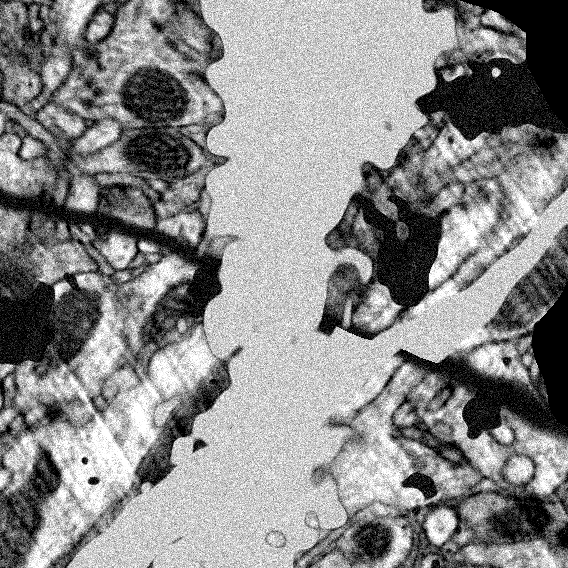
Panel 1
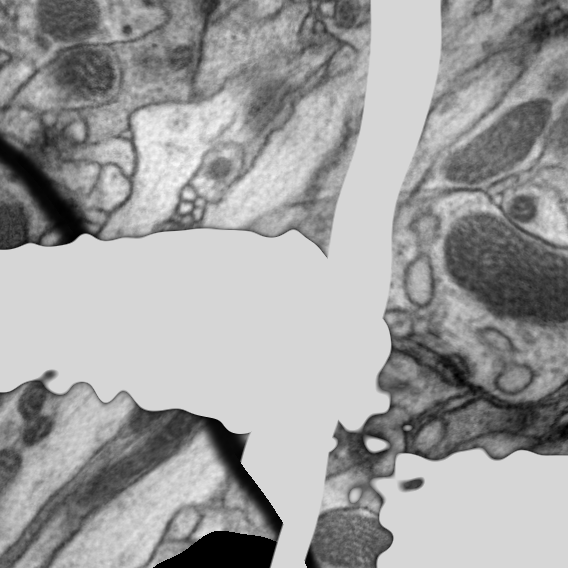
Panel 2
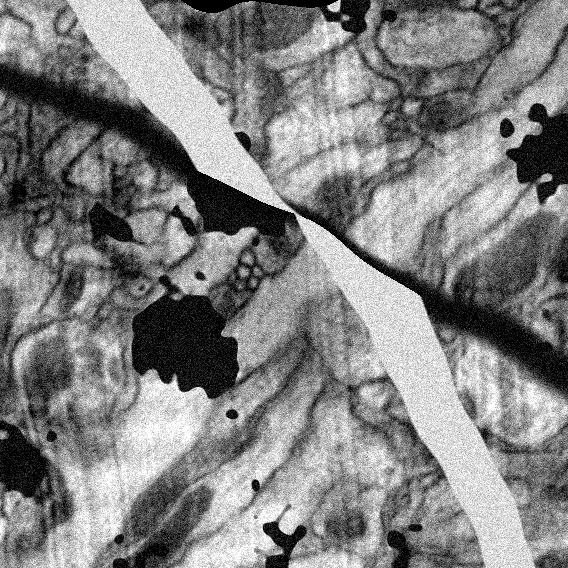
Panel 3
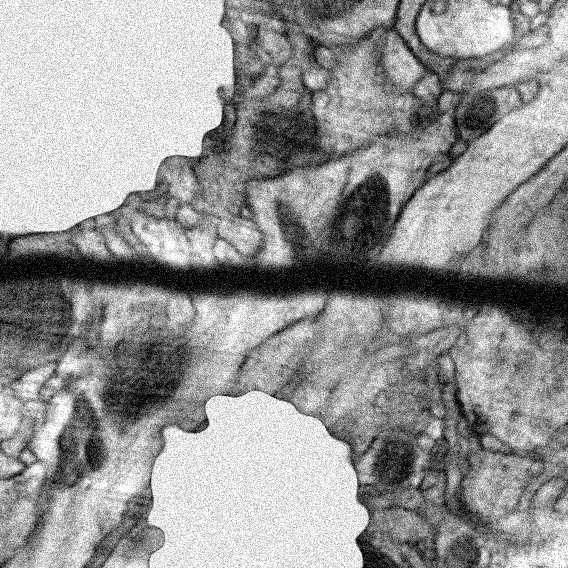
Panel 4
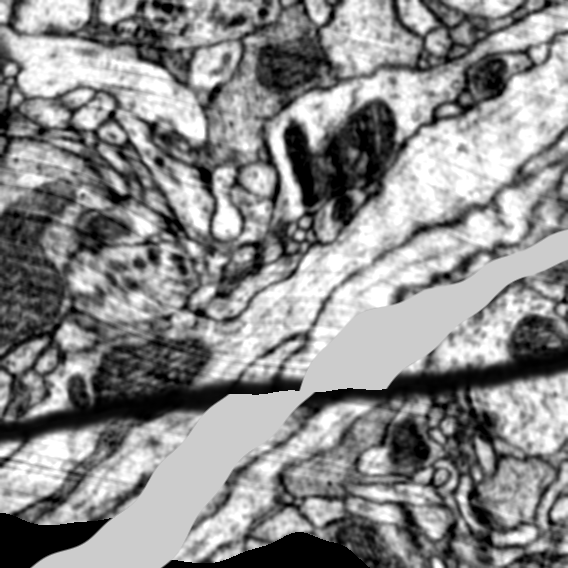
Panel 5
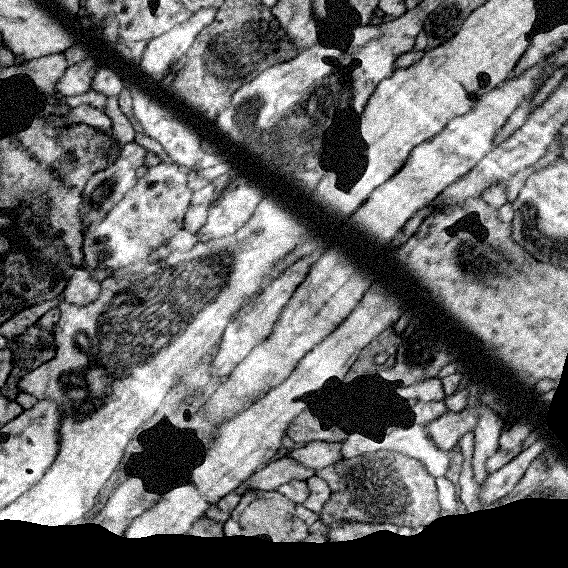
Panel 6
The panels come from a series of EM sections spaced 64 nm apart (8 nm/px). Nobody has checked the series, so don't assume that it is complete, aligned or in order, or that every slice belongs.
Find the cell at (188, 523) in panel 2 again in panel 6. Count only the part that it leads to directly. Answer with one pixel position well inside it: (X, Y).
(222, 511)

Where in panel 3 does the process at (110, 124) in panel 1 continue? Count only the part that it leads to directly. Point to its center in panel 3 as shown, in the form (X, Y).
(70, 143)

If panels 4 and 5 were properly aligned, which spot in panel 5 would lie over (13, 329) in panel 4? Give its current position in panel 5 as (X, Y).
(3, 292)

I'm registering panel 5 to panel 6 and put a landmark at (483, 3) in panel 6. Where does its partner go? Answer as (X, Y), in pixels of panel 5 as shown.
(531, 64)

